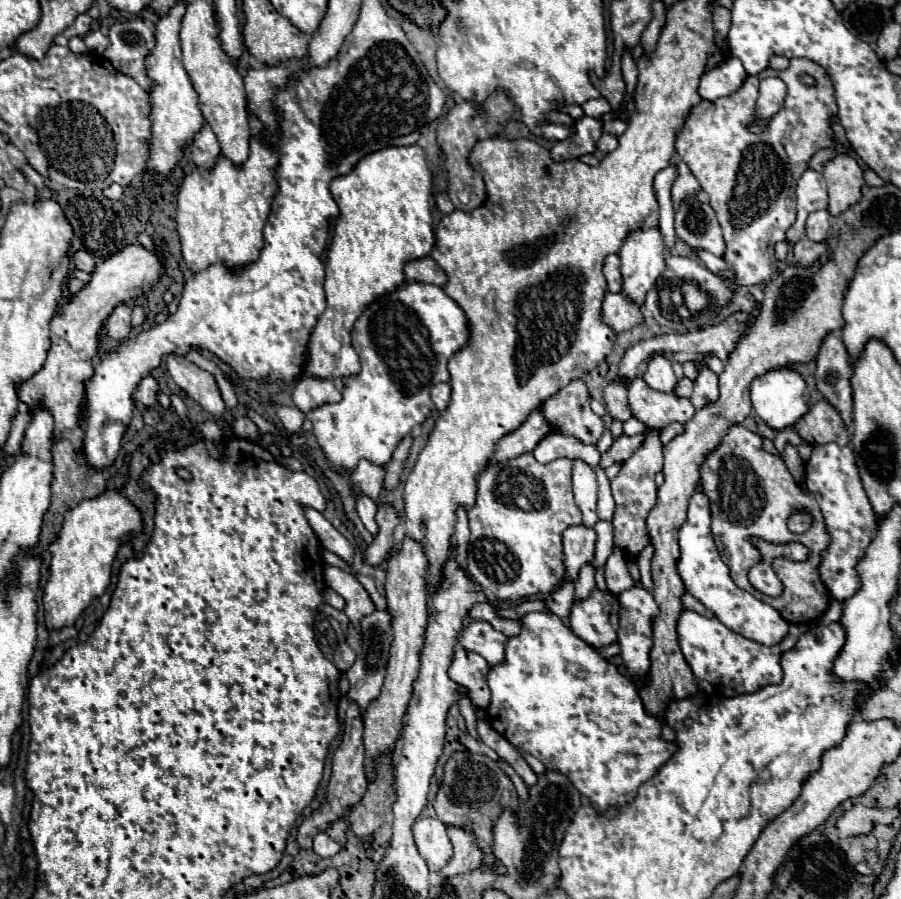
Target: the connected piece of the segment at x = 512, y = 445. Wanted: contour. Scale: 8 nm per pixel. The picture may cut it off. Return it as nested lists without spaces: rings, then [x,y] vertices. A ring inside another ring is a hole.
[[[535,409],[525,423],[521,423],[519,429],[507,433],[505,437],[501,437],[497,443],[495,443],[495,453],[491,457],[489,463],[499,463],[499,461],[509,461],[517,455],[523,455],[523,453],[531,453],[535,449],[535,445],[547,435],[551,433],[551,427],[549,423],[545,421],[545,417],[541,415],[539,409]]]

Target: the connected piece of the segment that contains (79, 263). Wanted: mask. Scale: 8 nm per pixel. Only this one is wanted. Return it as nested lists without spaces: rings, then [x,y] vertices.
[[[71,251],[71,261],[75,263],[77,269],[85,271],[85,273],[91,273],[93,271],[93,257],[87,253],[87,251]]]

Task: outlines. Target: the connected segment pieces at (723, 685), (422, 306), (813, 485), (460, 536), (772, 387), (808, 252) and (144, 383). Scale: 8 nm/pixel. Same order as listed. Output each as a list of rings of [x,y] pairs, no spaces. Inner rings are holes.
[[[685,609],[677,621],[677,639],[699,687],[705,689],[707,693],[721,693],[725,697],[731,697],[741,693],[753,693],[765,685],[779,683],[783,677],[779,665],[781,653],[791,651],[797,643],[797,637],[805,629],[807,625],[791,625],[789,635],[781,643],[767,647],[727,629],[715,617],[707,619],[695,611]]]
[[[405,281],[395,291],[385,293],[377,297],[373,303],[369,303],[361,313],[361,317],[355,321],[351,331],[351,341],[361,361],[361,371],[355,375],[335,379],[335,387],[343,395],[339,403],[325,403],[305,413],[305,417],[313,423],[313,435],[317,437],[321,449],[325,451],[331,469],[335,471],[355,469],[361,457],[377,465],[385,465],[391,459],[393,447],[415,425],[423,423],[427,415],[433,411],[433,401],[429,397],[433,377],[439,377],[439,381],[449,381],[447,361],[453,353],[465,347],[467,337],[469,327],[463,309],[459,309],[459,305],[453,299],[449,299],[437,285]]]
[[[835,443],[815,445],[813,455],[805,465],[805,475],[807,475],[805,487],[815,495],[823,511],[829,537],[831,537],[831,543],[823,555],[819,573],[831,597],[837,601],[845,601],[859,587],[859,575],[855,567],[861,555],[865,553],[865,547],[869,545],[869,539],[873,539],[875,535],[877,517],[861,485],[859,469],[855,463],[855,453],[849,447],[839,447]]]
[[[457,507],[457,523],[455,523],[455,543],[457,543],[457,561],[461,563],[461,567],[467,569],[465,565],[465,549],[467,549],[467,539],[469,539],[469,521],[467,521],[467,513],[463,511],[463,507]]]
[[[793,365],[769,369],[767,373],[753,379],[751,403],[753,403],[755,415],[761,417],[767,427],[781,431],[785,427],[791,427],[809,409],[809,387],[807,387],[803,375]]]
[[[797,241],[793,245],[793,257],[795,263],[801,267],[811,267],[815,261],[827,251],[827,243],[815,243],[815,241]]]
[[[147,375],[139,381],[139,385],[135,389],[135,401],[139,401],[145,407],[153,407],[157,403],[157,399],[155,399],[157,391],[159,391],[157,381],[151,375]]]

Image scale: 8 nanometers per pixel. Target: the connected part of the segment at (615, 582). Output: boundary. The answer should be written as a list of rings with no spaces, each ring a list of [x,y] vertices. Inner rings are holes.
[[[613,547],[611,557],[607,559],[605,565],[605,579],[607,579],[607,589],[613,591],[615,595],[619,595],[621,591],[629,589],[635,585],[635,579],[629,575],[627,571],[627,563],[625,563],[625,553],[621,547]]]

